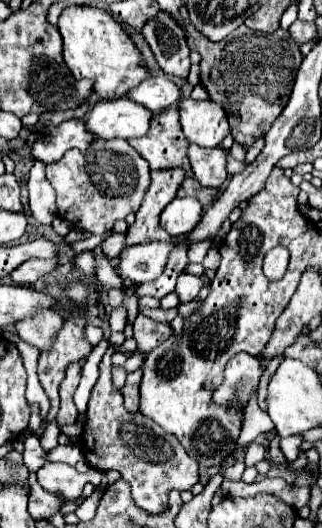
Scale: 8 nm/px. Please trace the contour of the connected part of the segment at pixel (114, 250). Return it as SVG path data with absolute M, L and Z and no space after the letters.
M124 231L124 233L112 233L112 235L102 243L102 249L106 249L106 257L108 257L108 259L110 259L110 257L116 259L118 253L124 249L126 233L128 233L128 231Z

